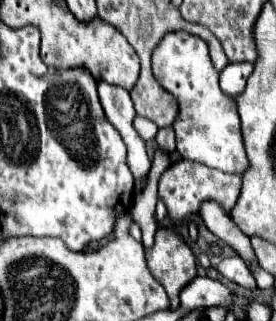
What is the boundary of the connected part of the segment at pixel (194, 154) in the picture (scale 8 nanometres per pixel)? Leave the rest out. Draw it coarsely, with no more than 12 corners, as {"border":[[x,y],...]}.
{"border":[[166,34],[152,70],[174,94],[180,156],[242,174],[236,100],[204,40]]}

